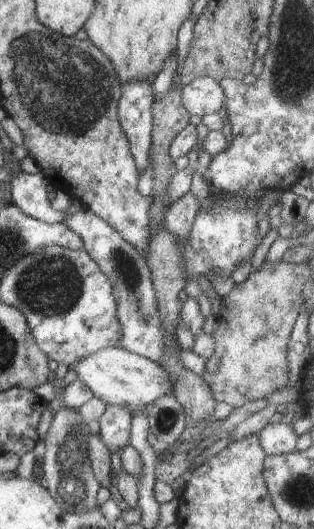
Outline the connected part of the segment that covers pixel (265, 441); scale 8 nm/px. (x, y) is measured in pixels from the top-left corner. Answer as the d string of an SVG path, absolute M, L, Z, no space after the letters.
M272 423L256 433L267 455L283 455L295 450L297 436L291 425Z

